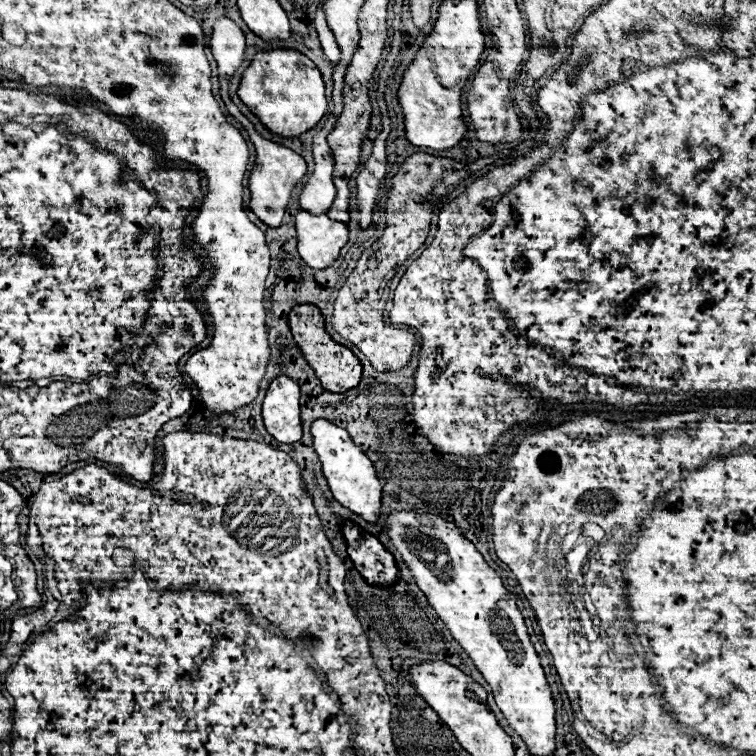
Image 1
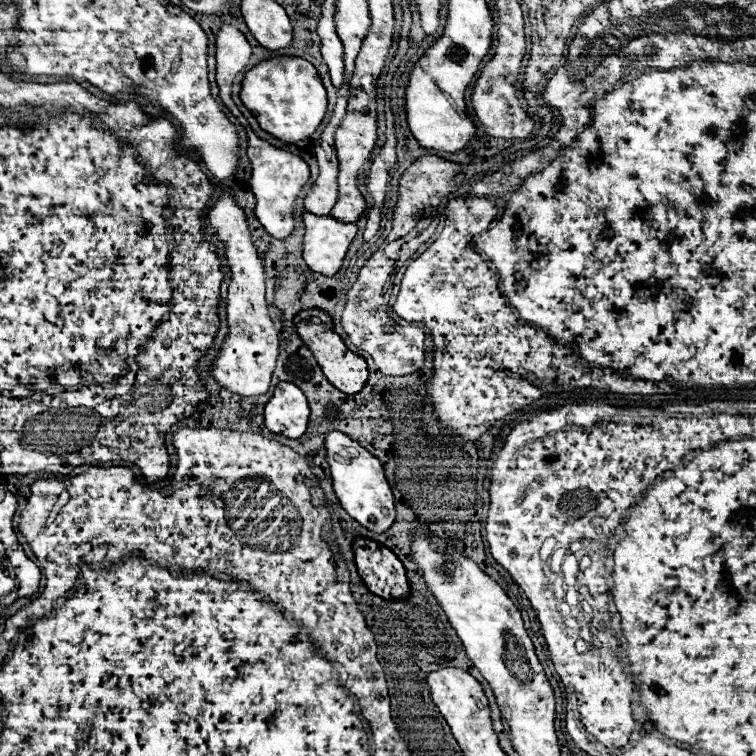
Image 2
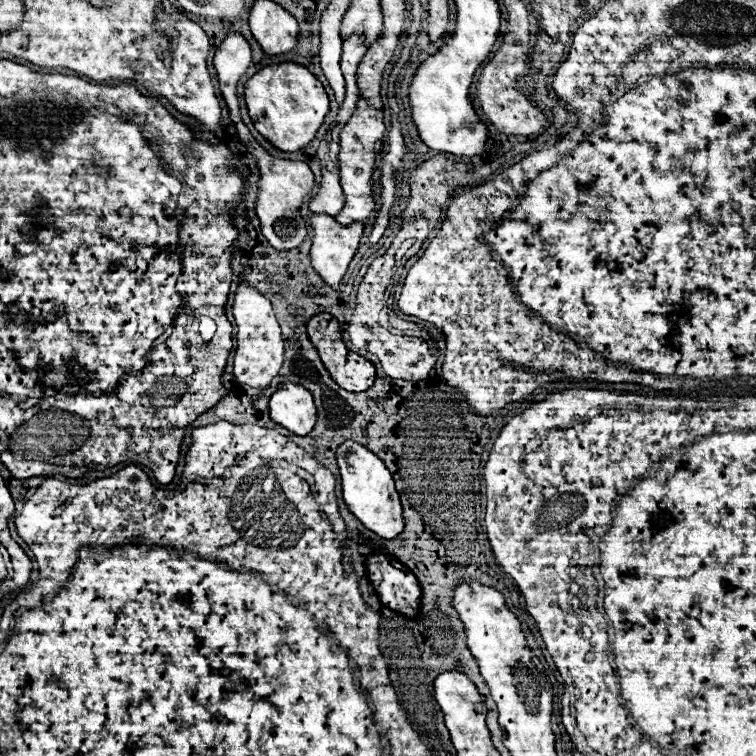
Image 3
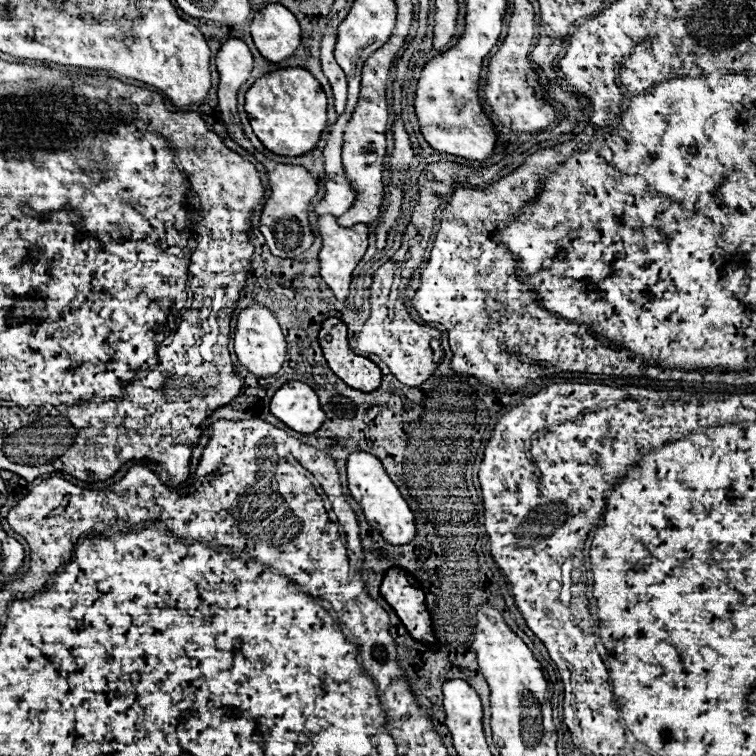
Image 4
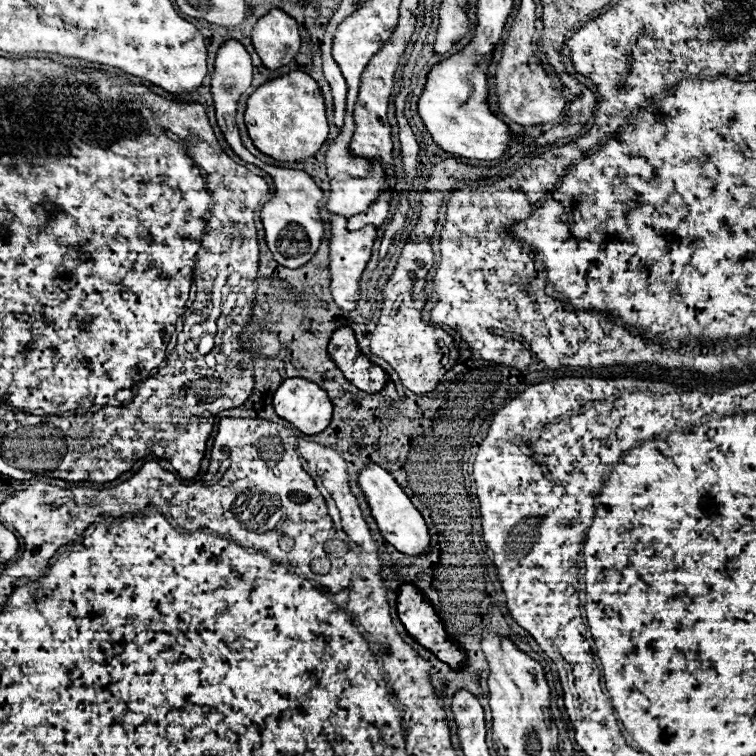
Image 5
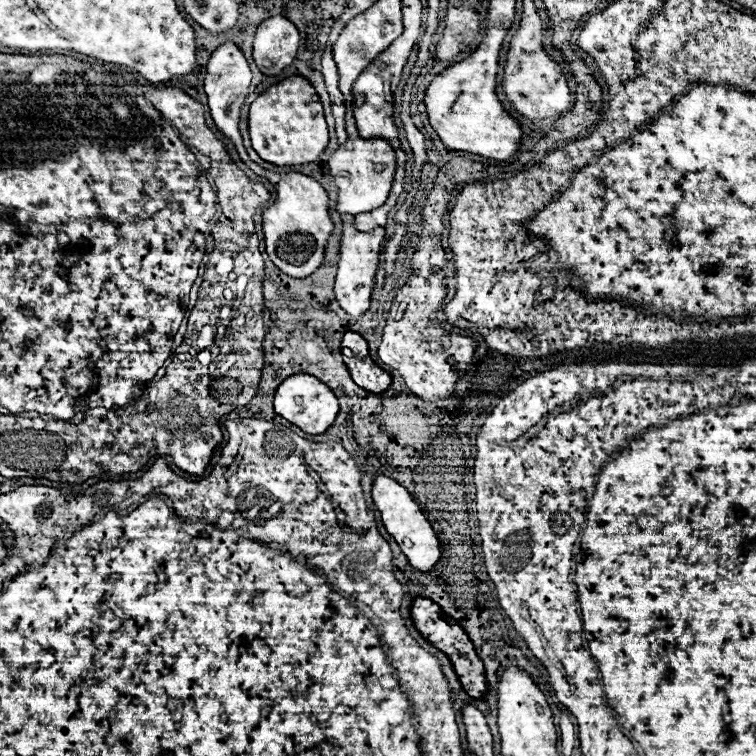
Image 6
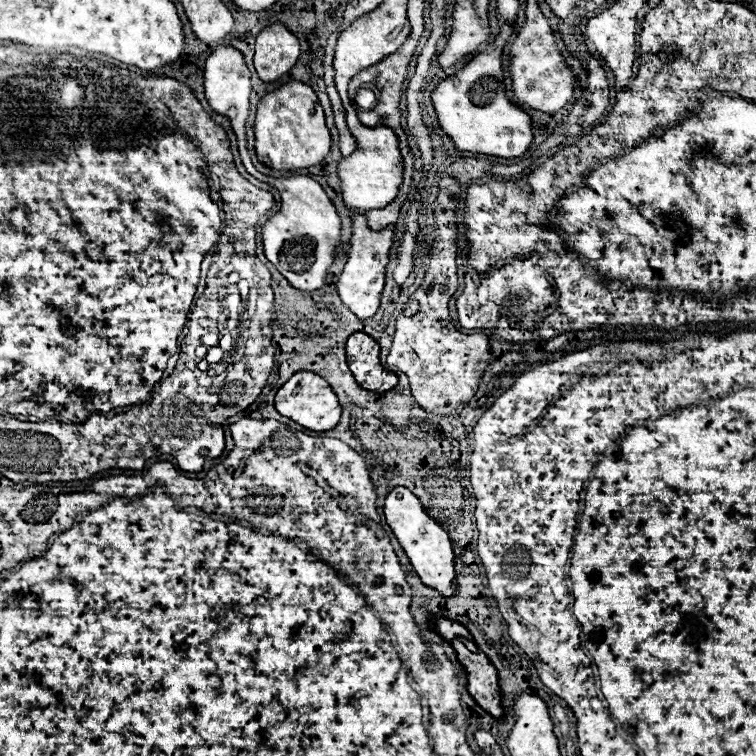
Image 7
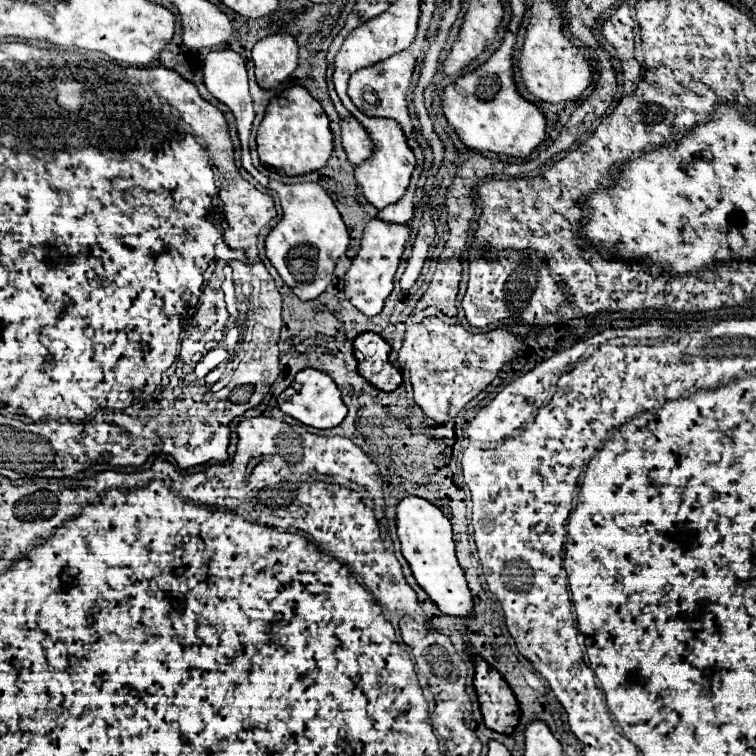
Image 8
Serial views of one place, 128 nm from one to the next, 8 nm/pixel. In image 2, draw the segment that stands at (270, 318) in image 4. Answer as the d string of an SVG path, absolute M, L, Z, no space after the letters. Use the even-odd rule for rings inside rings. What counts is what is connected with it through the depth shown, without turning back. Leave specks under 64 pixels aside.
M224 192L210 208L206 216L206 228L212 228L224 246L228 268L232 272L226 292L226 324L228 336L212 360L210 378L214 378L224 390L240 396L260 396L270 388L270 378L278 358L278 330L274 328L265 298L264 264L258 256L258 248L252 244L252 234L244 210L236 204L232 192Z

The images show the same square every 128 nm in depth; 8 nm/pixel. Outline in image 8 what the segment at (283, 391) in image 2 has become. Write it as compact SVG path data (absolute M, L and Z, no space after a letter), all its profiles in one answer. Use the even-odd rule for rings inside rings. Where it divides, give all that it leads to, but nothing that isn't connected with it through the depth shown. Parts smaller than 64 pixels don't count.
M306 368L306 370L302 370L302 372L296 374L292 386L286 388L278 396L278 408L284 414L300 420L302 424L318 428L318 430L336 428L346 418L346 412L348 412L346 406L344 406L344 402L342 402L342 398L340 398L340 390L334 384L334 380L328 378L324 372L314 370L314 368Z

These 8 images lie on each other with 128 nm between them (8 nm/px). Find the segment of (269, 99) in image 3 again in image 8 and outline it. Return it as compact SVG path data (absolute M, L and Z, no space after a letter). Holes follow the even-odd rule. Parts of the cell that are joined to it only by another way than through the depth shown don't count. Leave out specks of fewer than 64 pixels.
M292 86L284 90L280 96L272 98L266 106L264 120L260 124L256 142L258 142L258 154L260 162L272 168L278 168L286 172L288 176L308 174L314 170L324 168L332 154L332 132L328 126L328 118L316 98L310 96L310 92L302 86ZM286 98L286 106L280 106L278 100Z

